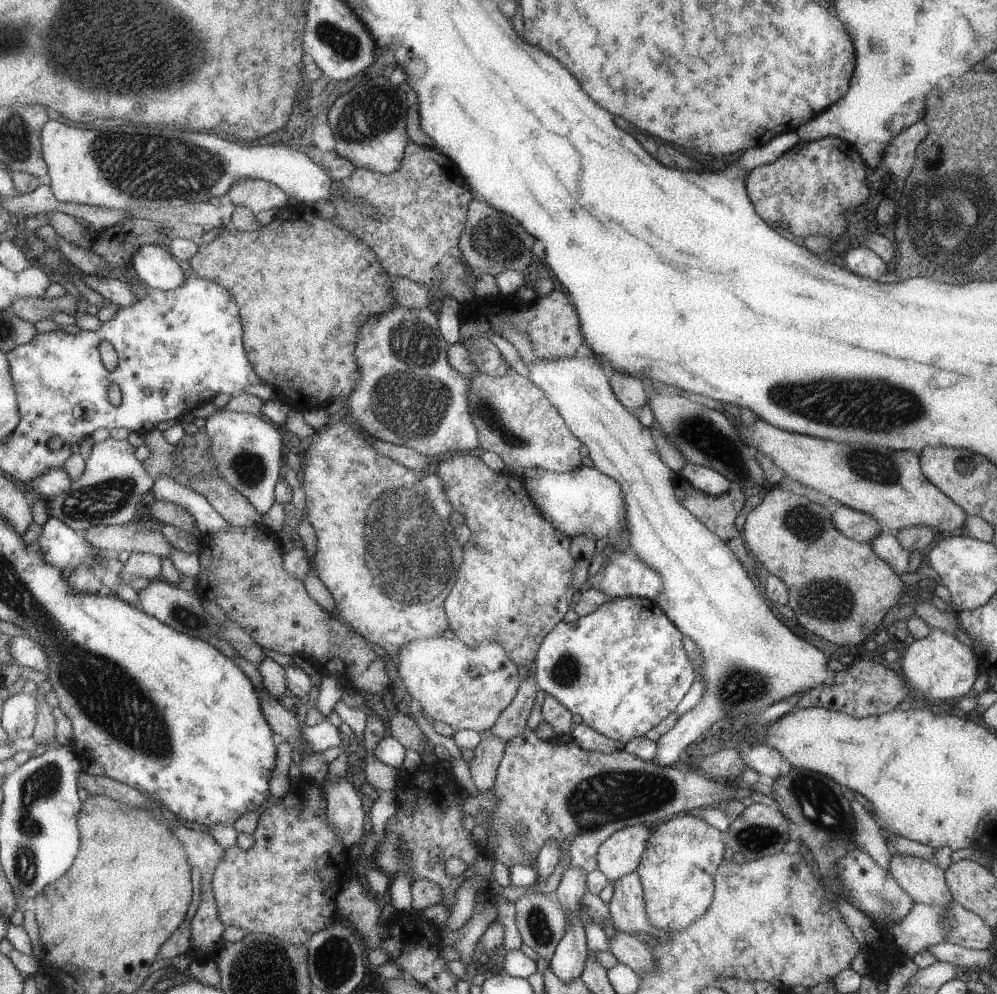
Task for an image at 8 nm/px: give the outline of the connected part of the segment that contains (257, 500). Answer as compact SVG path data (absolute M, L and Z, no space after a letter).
M225 408L217 409L216 413L206 419L205 429L208 430L208 435L212 438L212 457L216 460L218 473L235 490L243 493L250 500L250 503L260 510L261 514L267 514L271 510L271 506L275 504L275 486L279 482L281 466L283 466L281 456L283 456L284 440L279 426L263 415L240 413Z

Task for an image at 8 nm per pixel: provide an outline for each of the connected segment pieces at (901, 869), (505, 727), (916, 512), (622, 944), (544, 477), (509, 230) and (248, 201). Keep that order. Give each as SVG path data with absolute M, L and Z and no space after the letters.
M895 853L890 856L888 870L915 903L947 905L953 901L944 872L931 860Z
M525 671L522 684L518 686L513 700L502 710L501 716L487 732L505 742L523 733L527 729L527 717L530 716L531 709L536 704L536 691L537 684L534 675L530 671Z
M757 418L751 427L740 424L740 437L744 443L756 446L757 452L761 451L766 454L785 475L795 482L799 482L803 488L813 488L813 490L825 494L827 498L839 500L846 507L871 515L878 521L883 531L894 533L905 527L923 525L932 528L939 537L943 534L960 531L966 519L967 514L962 507L951 502L951 499L947 498L942 490L925 478L919 458L911 451L894 451L882 446L826 441L819 437L781 430L763 419Z
M615 932L613 938L608 939L608 952L611 953L617 962L628 966L638 975L649 971L654 964L654 957L651 952L639 939Z
M580 466L577 470L567 471L566 473L556 473L553 471L544 471L537 468L507 468L509 473L515 473L518 477L522 478L524 486L526 487L527 494L534 501L534 505L543 514L543 518L555 530L561 531L568 537L573 538L577 535L586 537L593 537L594 540L599 540L603 537L608 538L606 545L610 544L613 550L618 548L620 542L618 541L617 534L625 533L628 537L626 528L626 503L622 495L622 489L615 482L614 478L603 474L601 471L593 467Z
M477 196L469 202L465 228L459 237L459 246L463 247L463 260L469 269L477 269L479 274L485 272L493 277L503 270L521 273L531 260L531 244L533 236L525 232L521 224L515 222L511 216L498 211Z
M245 177L226 192L224 200L239 207L247 207L256 214L264 210L278 211L287 206L290 198L278 184Z

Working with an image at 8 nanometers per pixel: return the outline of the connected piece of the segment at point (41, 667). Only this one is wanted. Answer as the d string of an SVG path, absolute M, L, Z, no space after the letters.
M17 635L11 637L10 651L15 663L48 674L50 661L41 643L27 636Z

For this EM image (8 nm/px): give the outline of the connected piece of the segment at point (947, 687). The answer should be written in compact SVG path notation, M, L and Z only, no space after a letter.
M931 629L926 637L914 639L900 655L901 672L907 678L912 696L922 697L927 703L934 700L952 702L971 695L971 685L981 670L981 659L975 655L973 648L941 629Z

